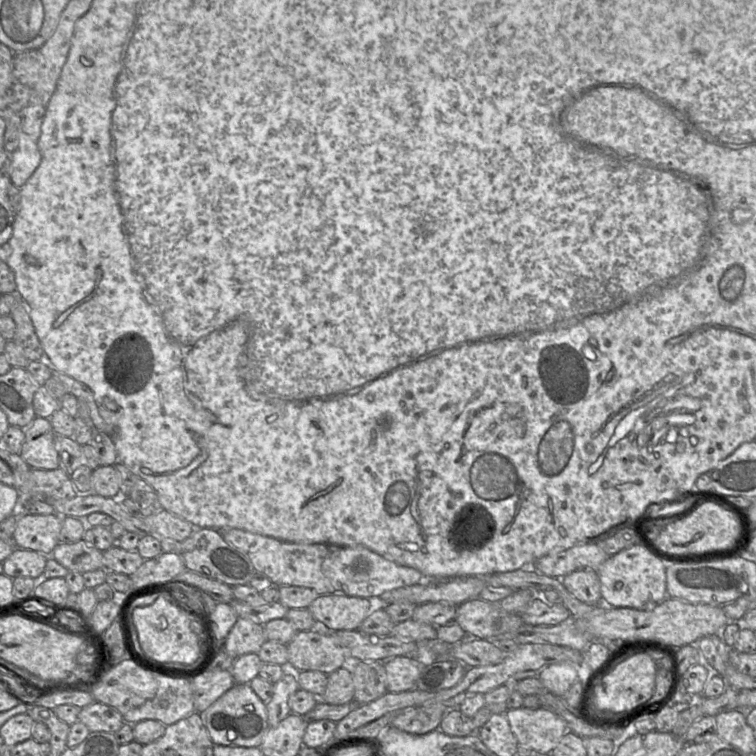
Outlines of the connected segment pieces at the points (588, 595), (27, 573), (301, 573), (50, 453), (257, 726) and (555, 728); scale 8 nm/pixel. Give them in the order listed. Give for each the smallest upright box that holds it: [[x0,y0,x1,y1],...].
[[561,569,601,605],[2,548,49,580],[219,528,424,599],[20,417,59,470],[200,683,269,747],[505,707,568,754]]

